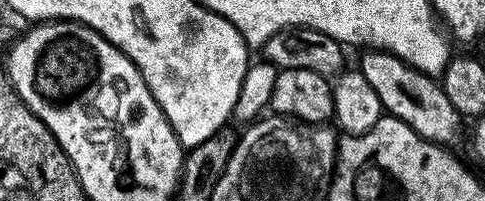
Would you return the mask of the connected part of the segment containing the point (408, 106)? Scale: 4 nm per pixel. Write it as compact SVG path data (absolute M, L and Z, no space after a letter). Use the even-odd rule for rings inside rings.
M376 49L365 51L358 69L378 94L383 109L397 120L406 122L424 140L441 146L452 146L460 136L462 117L450 106L443 87L430 76L422 75L404 60Z

